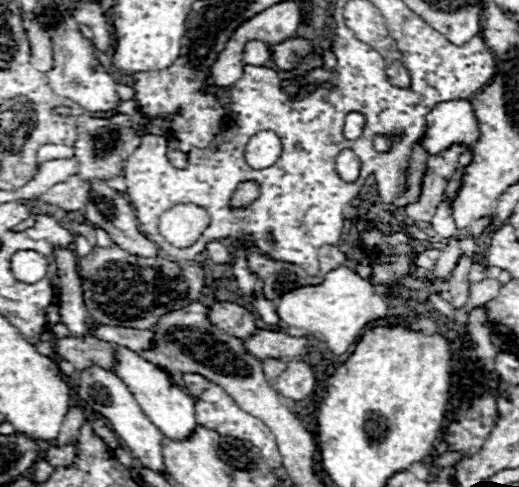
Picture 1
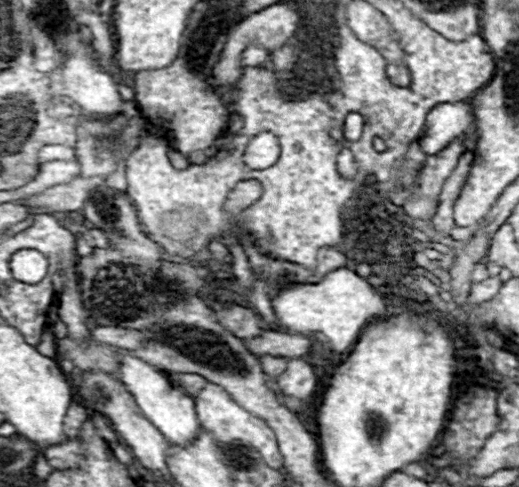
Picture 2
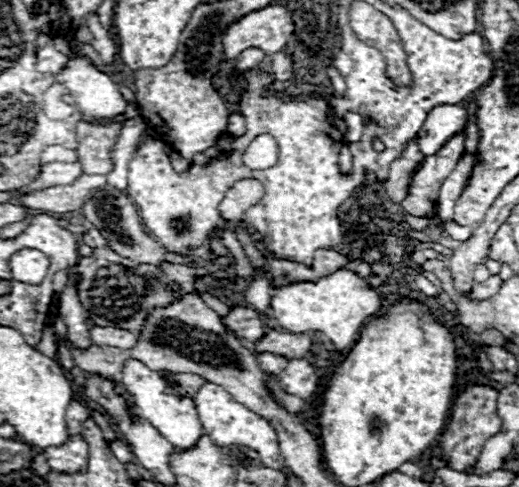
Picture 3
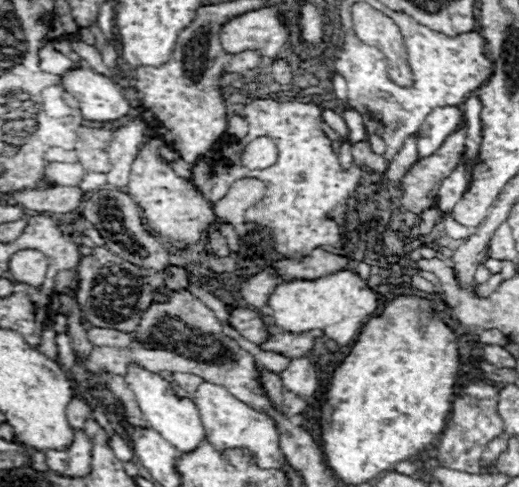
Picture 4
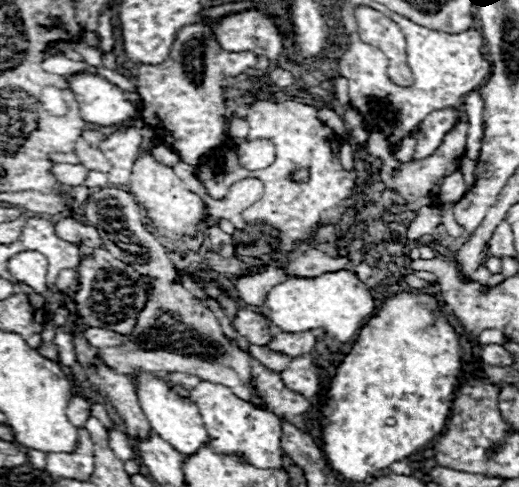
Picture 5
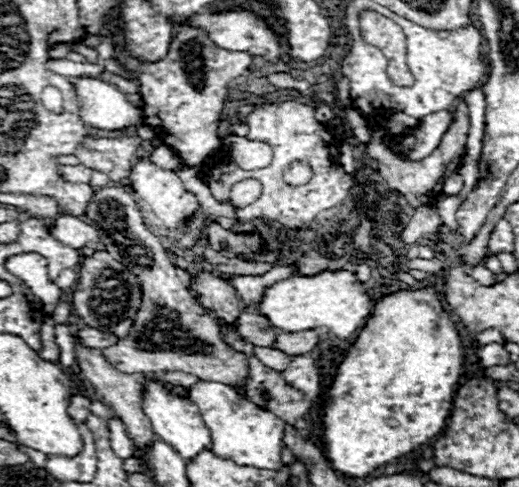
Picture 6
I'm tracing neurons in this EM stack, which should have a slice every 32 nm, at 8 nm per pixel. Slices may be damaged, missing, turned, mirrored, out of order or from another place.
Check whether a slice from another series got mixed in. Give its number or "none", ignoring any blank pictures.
none

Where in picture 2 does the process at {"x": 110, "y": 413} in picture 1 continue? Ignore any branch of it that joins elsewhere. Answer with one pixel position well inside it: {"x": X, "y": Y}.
{"x": 104, "y": 392}

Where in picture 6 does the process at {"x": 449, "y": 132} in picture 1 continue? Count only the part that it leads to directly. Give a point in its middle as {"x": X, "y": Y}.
{"x": 428, "y": 135}

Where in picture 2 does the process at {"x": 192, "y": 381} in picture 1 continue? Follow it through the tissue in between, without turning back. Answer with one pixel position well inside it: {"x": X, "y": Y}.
{"x": 194, "y": 383}

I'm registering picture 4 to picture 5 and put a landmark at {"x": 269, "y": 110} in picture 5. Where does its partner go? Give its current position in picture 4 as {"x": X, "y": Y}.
{"x": 269, "y": 110}

